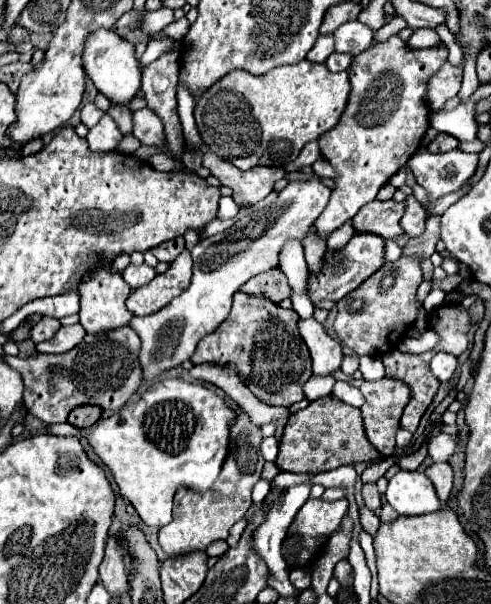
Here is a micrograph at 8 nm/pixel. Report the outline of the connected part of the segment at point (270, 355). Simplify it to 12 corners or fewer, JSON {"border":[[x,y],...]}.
{"border":[[233,295],[191,363],[229,365],[291,407],[313,375],[297,313]]}

